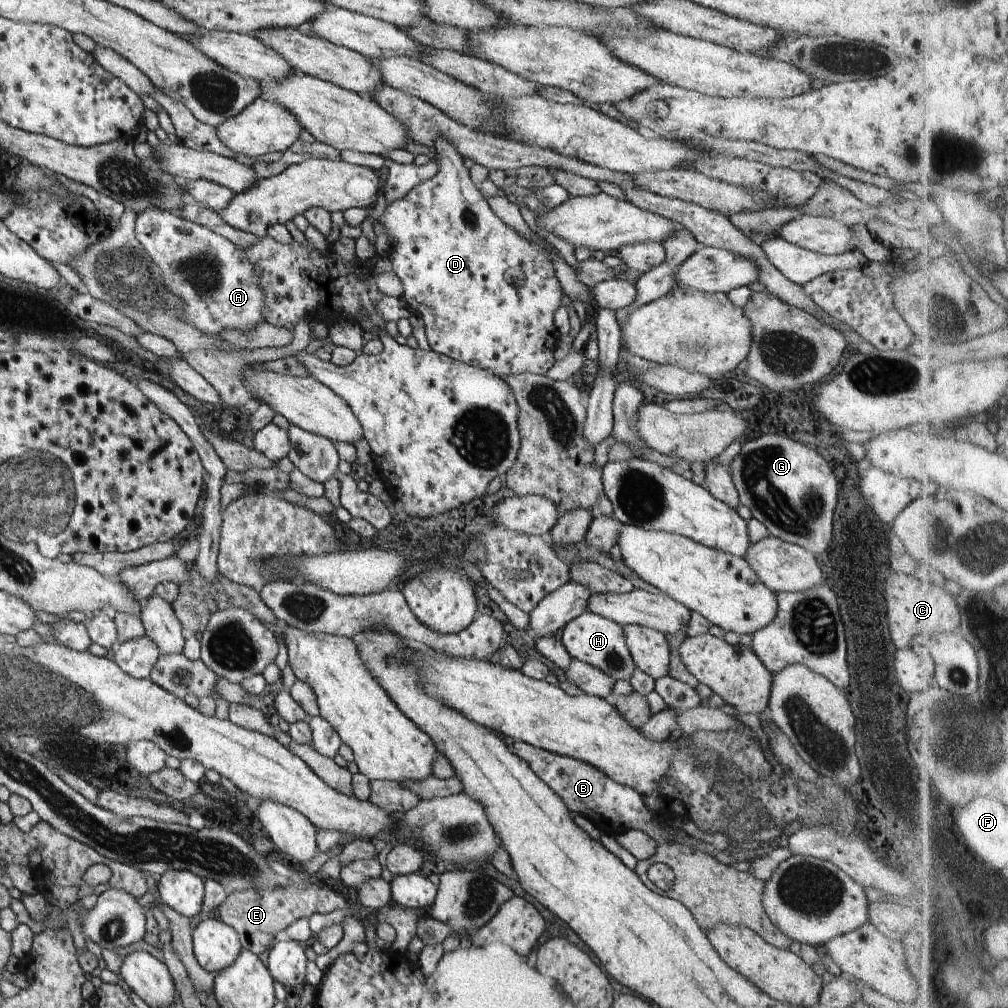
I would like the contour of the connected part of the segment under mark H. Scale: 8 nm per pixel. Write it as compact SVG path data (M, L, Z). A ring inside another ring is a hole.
M585 611L560 631L561 642L571 658L598 668L600 672L604 672L615 681L630 680L636 666L629 649L626 647L623 628L622 625L612 620L603 618L594 612Z

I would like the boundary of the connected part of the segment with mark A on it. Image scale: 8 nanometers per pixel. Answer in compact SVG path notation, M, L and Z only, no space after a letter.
M146 208L146 212L140 212L136 215L135 224L135 236L139 244L142 244L146 254L158 267L157 281L161 279L162 284L166 286L166 290L172 292L174 296L178 296L181 303L182 320L192 324L194 328L198 328L200 332L204 332L206 336L219 337L220 332L224 332L226 329L238 330L252 330L256 324L262 324L266 320L264 318L264 292L260 288L260 274L254 270L254 264L250 262L250 258L246 256L244 249L237 248L230 240L227 240L224 236L219 236L217 233L212 232L208 228L201 226L200 224L192 223L184 218L181 218L178 213L173 213L168 210L162 210L162 208Z

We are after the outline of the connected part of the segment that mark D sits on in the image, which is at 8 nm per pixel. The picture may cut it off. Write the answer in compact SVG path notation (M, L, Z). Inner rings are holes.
M438 136L434 140L434 147L441 158L439 172L432 176L432 179L424 180L424 182L412 188L404 198L400 198L396 202L387 202L388 206L386 206L385 211L378 217L374 216L373 219L373 225L383 225L386 230L385 233L389 235L390 260L393 264L393 272L402 282L402 296L408 304L407 307L420 320L424 321L424 330L426 331L426 337L428 337L428 344L430 349L436 353L460 360L460 362L468 365L487 369L498 377L525 373L546 375L548 370L556 363L554 353L560 333L555 328L553 320L556 310L562 306L562 297L564 295L558 276L556 276L556 270L554 270L554 264L552 264L557 250L552 245L547 247L547 242L542 239L540 242L526 240L526 236L520 236L518 232L514 232L514 228L504 224L494 214L492 208L490 208L488 202L480 193L480 189L472 183L469 170L464 166L462 154L456 150L456 146L450 140Z

